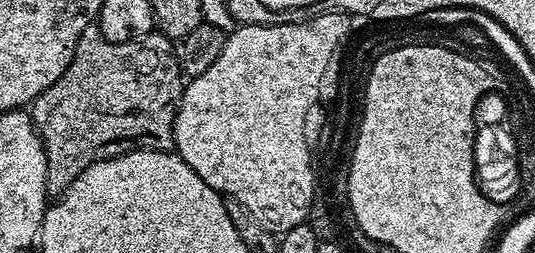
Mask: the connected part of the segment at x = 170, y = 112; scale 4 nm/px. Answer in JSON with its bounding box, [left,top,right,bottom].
[30,23,185,198]

